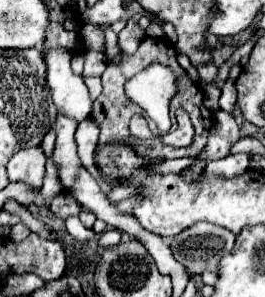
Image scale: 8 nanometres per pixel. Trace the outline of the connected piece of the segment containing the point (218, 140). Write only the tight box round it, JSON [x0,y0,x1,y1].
[180,111,240,183]

